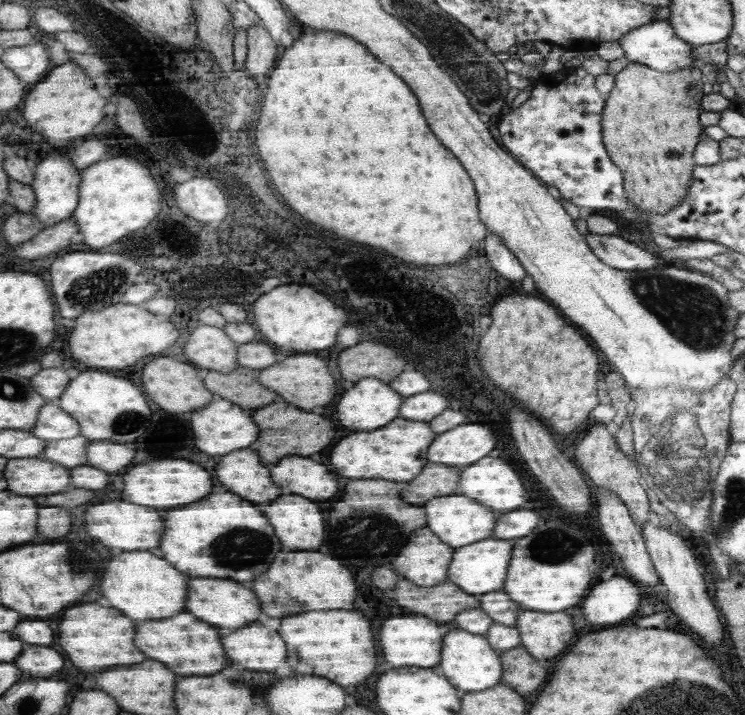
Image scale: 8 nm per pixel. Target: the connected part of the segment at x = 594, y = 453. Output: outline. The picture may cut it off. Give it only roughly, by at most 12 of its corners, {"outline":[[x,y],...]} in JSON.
{"outline":[[597,422],[576,460],[598,488],[614,491],[635,521],[649,520],[636,464]]}

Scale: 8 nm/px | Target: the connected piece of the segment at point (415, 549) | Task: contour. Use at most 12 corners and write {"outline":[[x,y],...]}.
{"outline":[[426,526],[392,568],[418,586],[448,578],[455,549]]}

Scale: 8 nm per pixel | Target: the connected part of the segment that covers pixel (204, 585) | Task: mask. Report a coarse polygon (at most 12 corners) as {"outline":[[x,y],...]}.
{"outline":[[192,578],[188,612],[240,630],[262,614],[246,584]]}

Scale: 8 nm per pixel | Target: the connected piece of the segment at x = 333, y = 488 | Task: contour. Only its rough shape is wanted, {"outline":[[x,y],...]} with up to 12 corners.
{"outline":[[284,458],[276,482],[284,494],[328,500],[340,484],[312,458]]}

